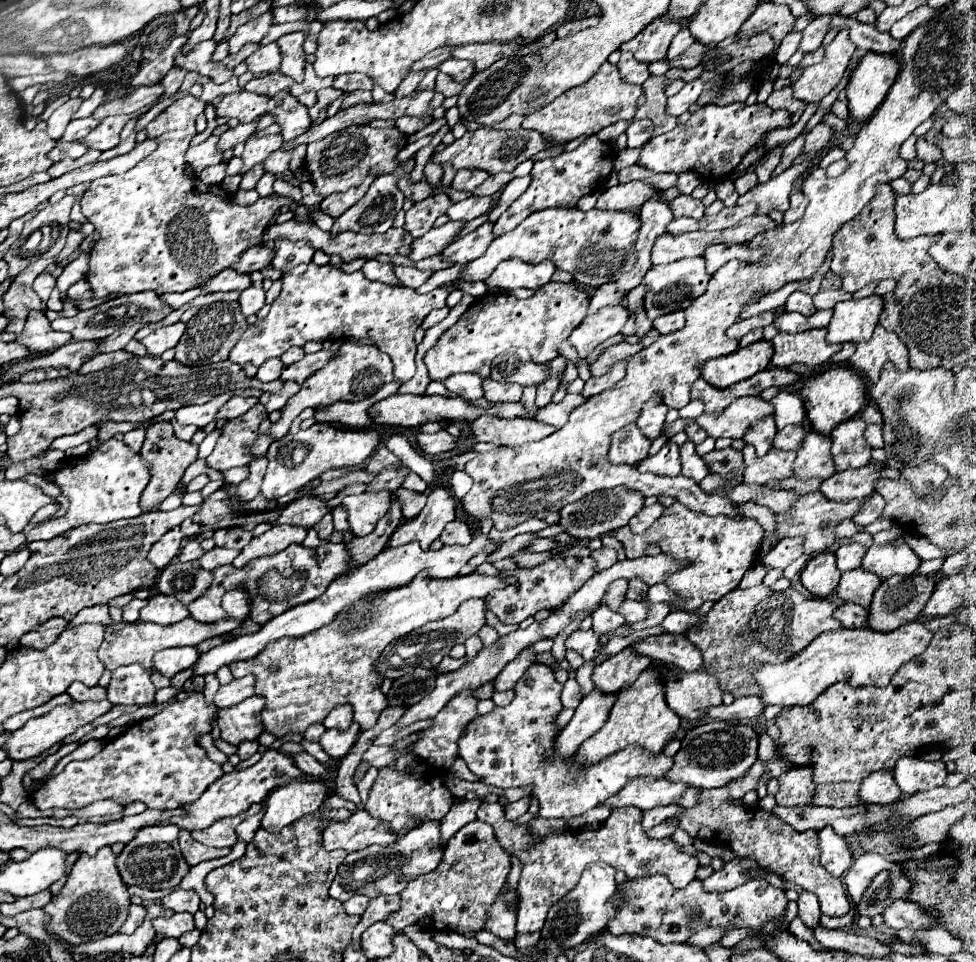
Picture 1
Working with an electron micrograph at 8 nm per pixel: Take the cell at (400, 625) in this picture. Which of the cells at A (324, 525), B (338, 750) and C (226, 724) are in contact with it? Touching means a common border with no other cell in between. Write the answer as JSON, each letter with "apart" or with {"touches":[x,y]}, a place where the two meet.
{"A":"apart","B":{"touches":[358,725]},"C":{"touches":[262,709]}}

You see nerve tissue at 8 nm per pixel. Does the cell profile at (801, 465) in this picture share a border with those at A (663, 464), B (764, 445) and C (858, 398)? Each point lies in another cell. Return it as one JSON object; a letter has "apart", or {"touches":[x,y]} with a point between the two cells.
{"A":"apart","B":"apart","C":{"touches":[820,432]}}

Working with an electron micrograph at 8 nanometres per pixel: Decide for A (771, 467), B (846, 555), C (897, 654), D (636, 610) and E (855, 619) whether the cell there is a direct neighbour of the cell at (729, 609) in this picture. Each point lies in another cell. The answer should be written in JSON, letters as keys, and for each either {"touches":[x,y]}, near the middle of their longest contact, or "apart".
{"A":"apart","B":"apart","C":{"touches":[788,659]},"D":"apart","E":{"touches":[836,617]}}

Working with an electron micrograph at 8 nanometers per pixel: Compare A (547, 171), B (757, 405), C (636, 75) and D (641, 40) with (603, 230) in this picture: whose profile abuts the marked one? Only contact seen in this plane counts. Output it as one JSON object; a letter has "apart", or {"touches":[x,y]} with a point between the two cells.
{"A":{"touches":[535,212]},"B":"apart","C":"apart","D":"apart"}

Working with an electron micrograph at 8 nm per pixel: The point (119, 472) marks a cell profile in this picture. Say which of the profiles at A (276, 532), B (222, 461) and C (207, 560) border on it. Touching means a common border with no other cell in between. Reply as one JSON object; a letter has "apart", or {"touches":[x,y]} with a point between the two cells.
{"A":"apart","B":"apart","C":"apart"}

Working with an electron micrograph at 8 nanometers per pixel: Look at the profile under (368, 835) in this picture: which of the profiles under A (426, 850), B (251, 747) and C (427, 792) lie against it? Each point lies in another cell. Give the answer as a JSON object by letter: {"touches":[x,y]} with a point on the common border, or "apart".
{"A":{"touches":[374,844]},"B":"apart","C":{"touches":[381,821]}}

